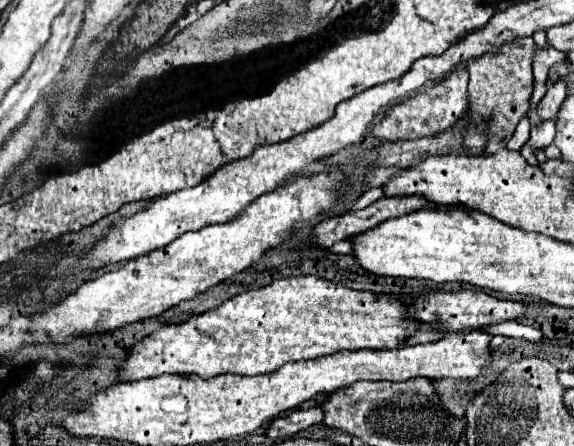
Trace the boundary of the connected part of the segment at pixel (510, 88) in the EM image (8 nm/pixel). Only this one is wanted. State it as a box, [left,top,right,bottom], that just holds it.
[469,38,537,154]

